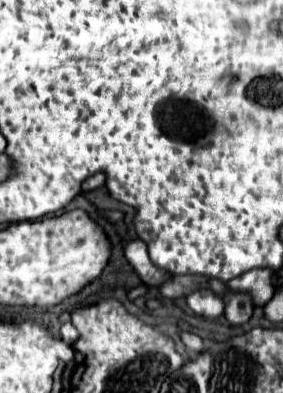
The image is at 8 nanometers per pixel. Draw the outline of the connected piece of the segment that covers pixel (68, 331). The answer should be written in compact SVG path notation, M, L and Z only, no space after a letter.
M67 321L61 326L60 334L62 339L69 342L70 345L79 337L79 333L71 321Z

